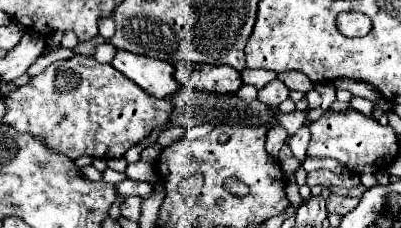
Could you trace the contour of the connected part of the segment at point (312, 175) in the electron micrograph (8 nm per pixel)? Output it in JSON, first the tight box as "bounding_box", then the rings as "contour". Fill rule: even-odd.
{"bounding_box":[307,170,339,188],"contour":[[[315,170],[315,172],[309,172],[309,174],[307,174],[307,184],[309,184],[311,188],[317,186],[317,184],[321,184],[321,186],[325,186],[325,188],[331,188],[331,186],[337,184],[337,180],[339,180],[339,176],[335,176],[335,174],[329,172],[329,170]]]}

